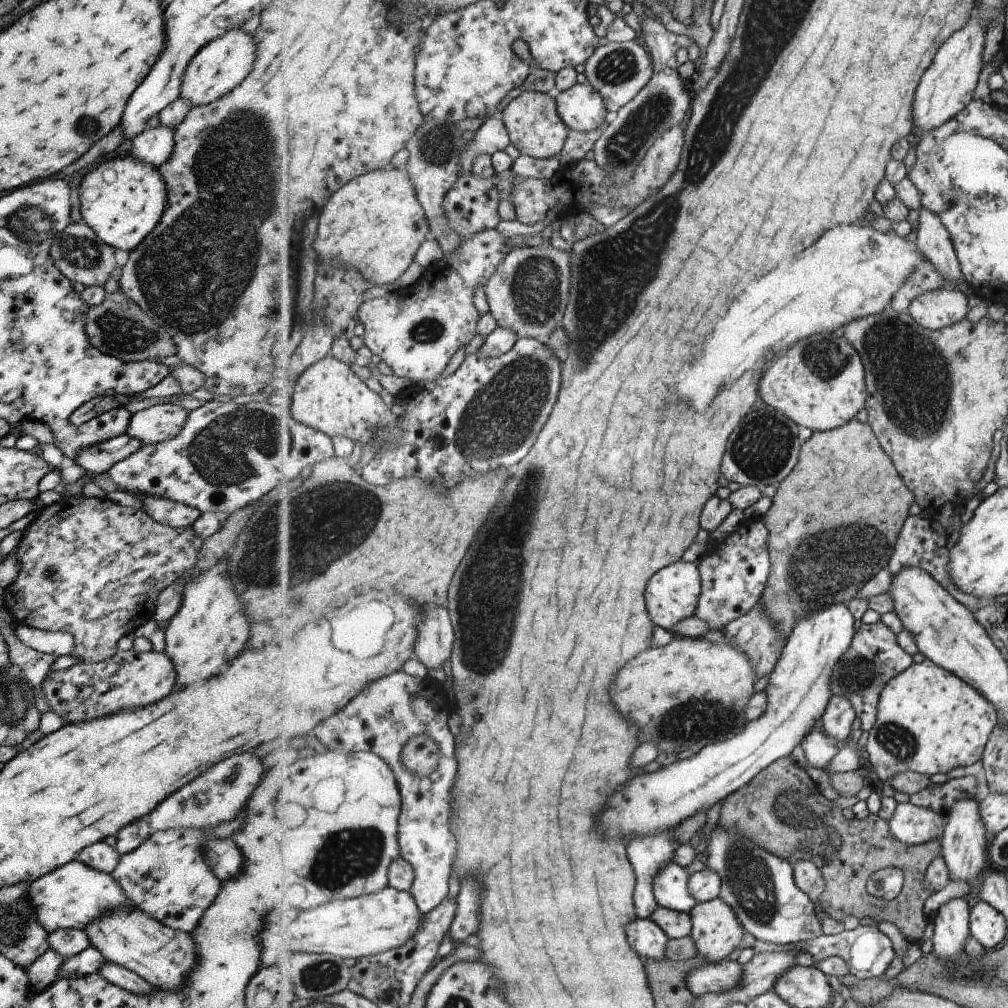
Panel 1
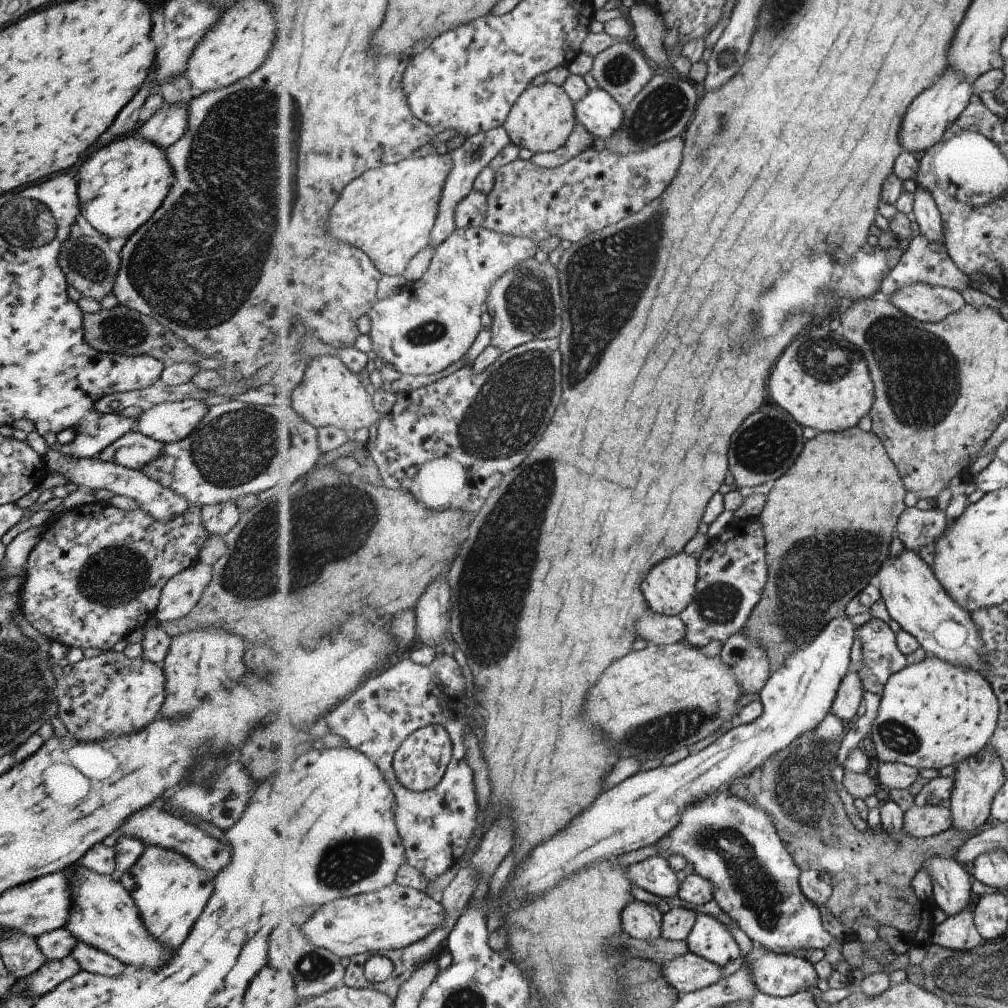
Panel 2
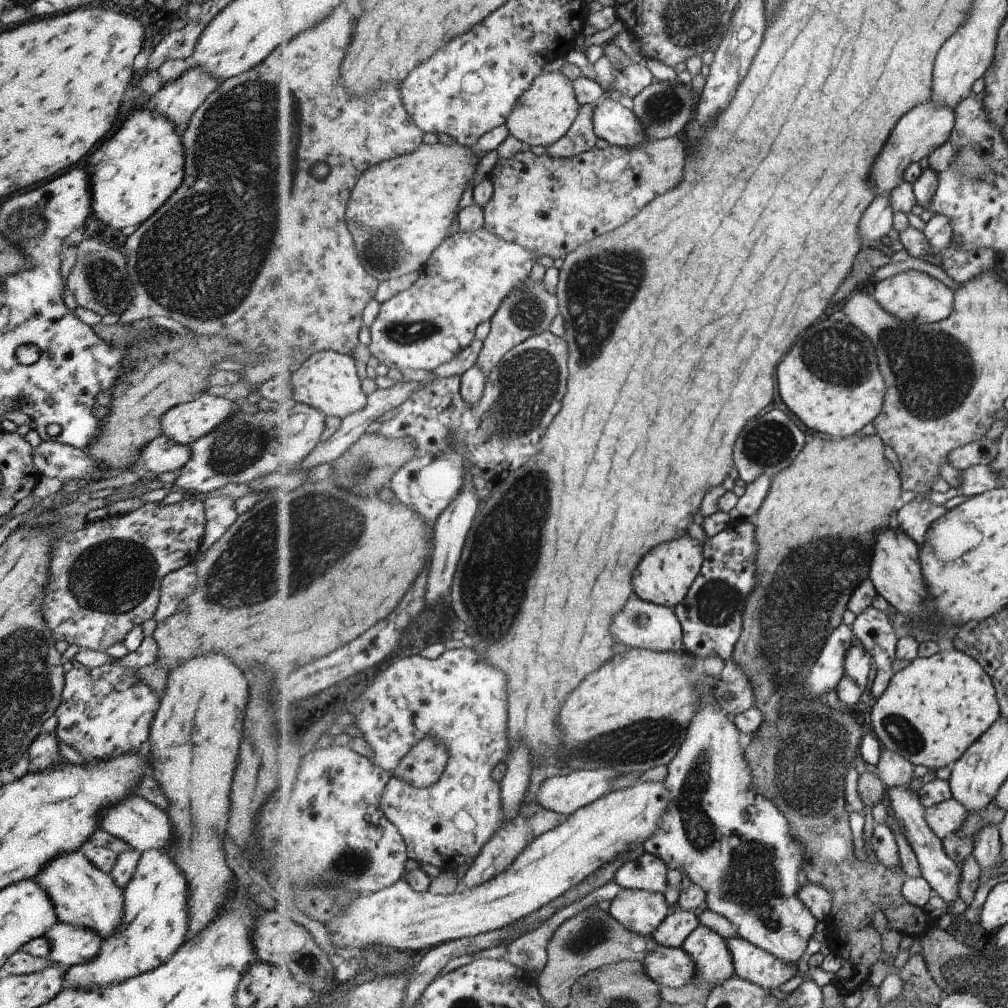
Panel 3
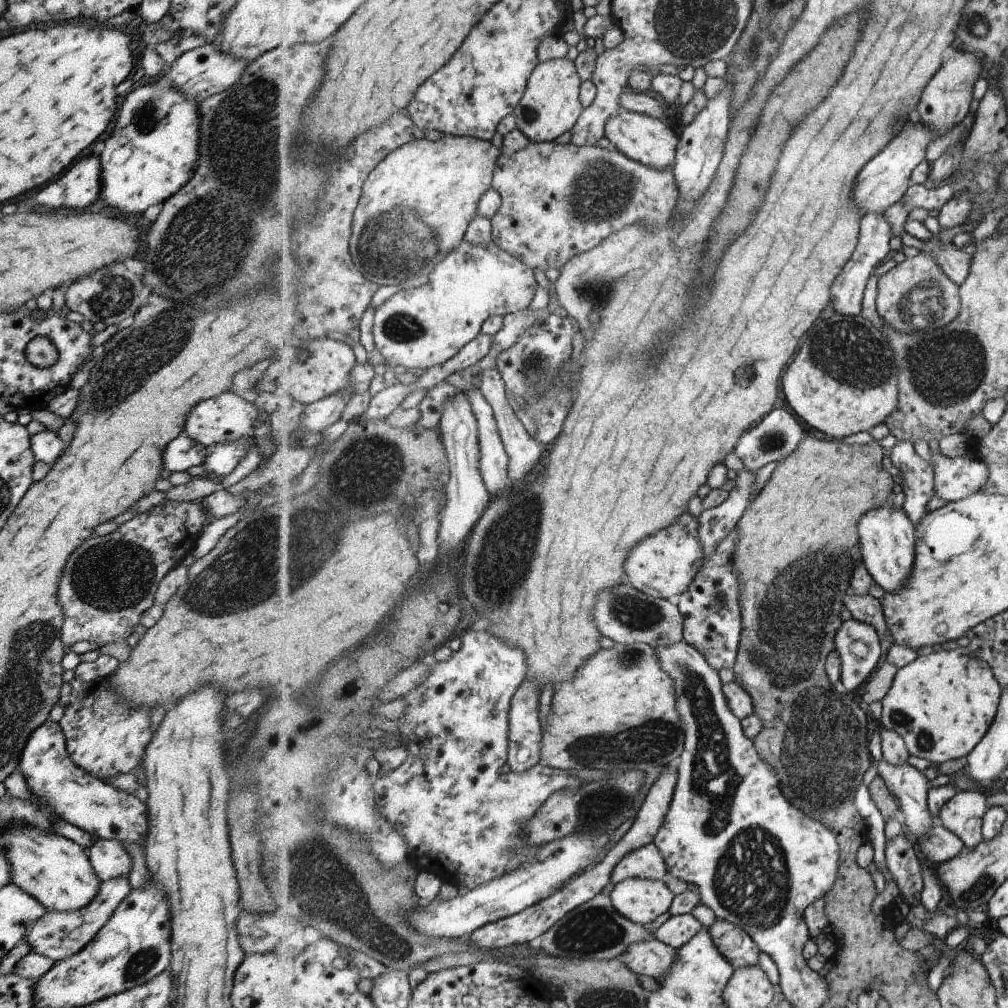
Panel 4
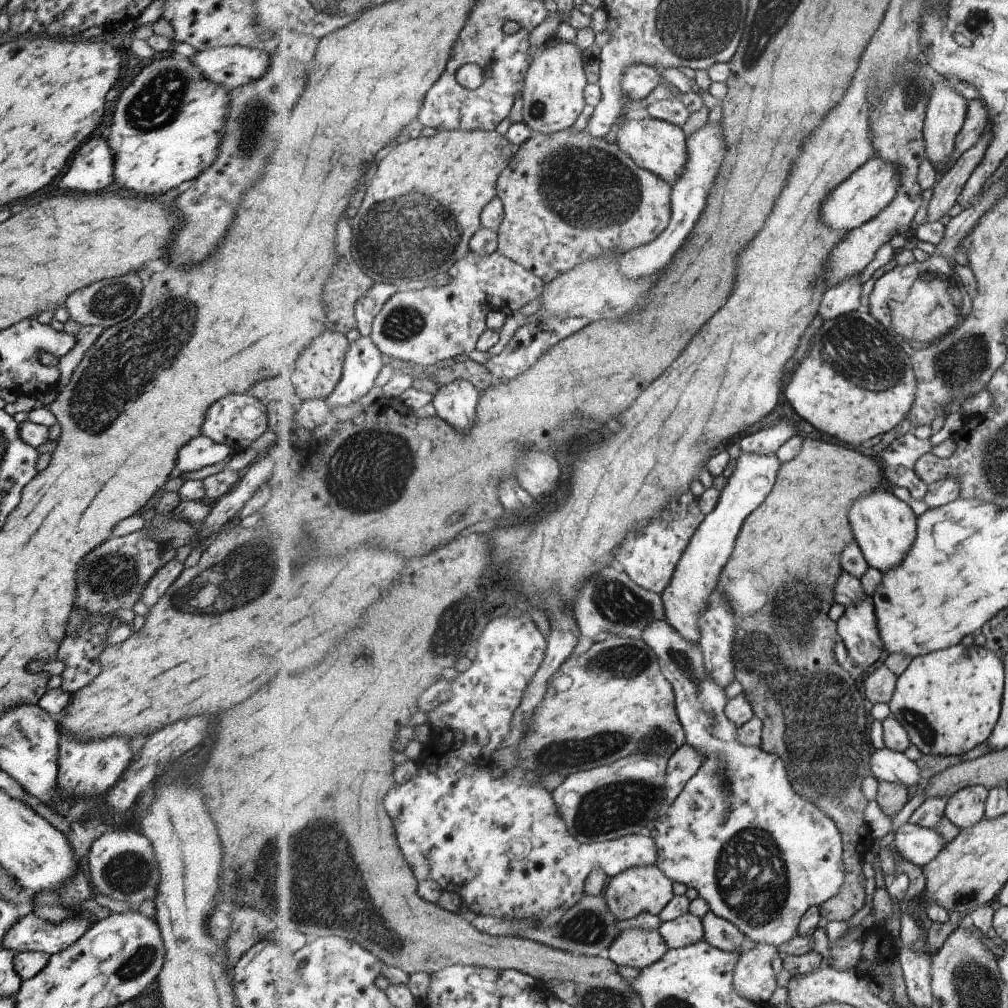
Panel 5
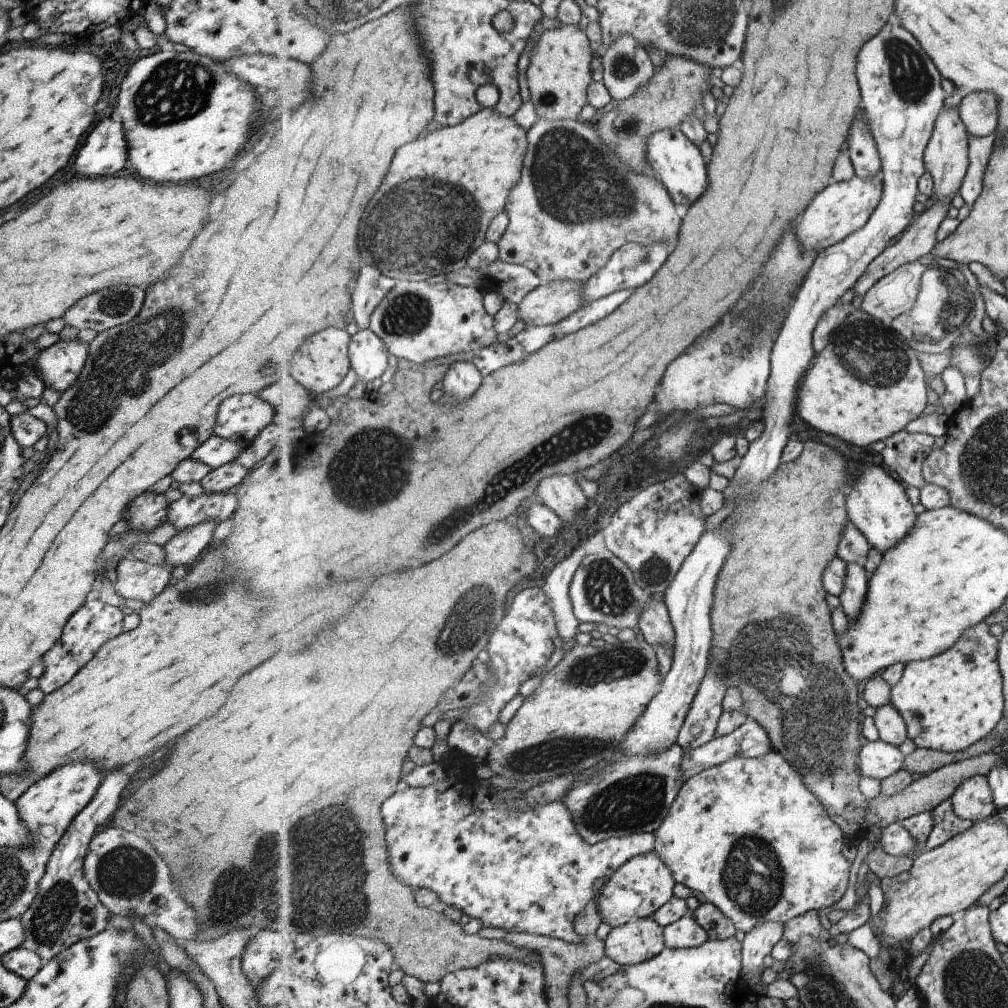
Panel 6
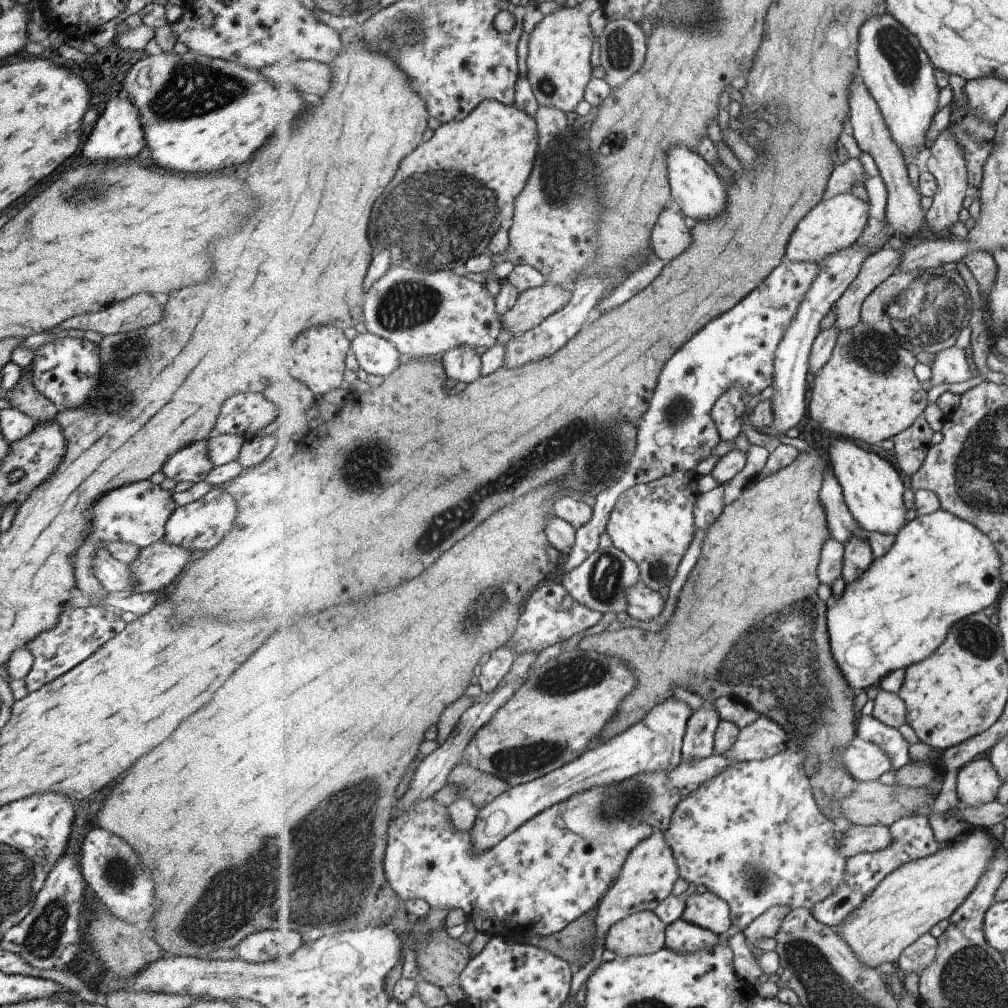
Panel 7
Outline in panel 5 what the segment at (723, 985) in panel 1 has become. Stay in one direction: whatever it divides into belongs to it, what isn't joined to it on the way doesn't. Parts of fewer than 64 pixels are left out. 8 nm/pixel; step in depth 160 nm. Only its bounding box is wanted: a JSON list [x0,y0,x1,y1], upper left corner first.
[606,929,670,969]

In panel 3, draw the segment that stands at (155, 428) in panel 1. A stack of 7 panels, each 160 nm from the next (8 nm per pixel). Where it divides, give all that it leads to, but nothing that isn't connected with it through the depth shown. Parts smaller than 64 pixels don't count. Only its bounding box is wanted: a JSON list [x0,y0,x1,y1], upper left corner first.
[159,393,239,445]

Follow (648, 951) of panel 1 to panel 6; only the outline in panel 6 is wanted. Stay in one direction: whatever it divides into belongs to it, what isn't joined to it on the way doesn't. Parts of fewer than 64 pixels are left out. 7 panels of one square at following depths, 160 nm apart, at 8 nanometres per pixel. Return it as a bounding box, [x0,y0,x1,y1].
[596,851,676,929]

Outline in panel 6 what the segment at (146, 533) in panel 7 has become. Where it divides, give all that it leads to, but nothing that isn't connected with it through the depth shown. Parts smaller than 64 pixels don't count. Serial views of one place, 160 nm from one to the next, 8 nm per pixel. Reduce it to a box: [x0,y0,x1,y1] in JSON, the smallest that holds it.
[124,492,168,532]

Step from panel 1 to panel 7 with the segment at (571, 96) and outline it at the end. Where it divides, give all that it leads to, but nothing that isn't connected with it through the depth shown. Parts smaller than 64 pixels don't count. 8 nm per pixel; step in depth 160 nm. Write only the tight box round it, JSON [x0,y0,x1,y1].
[668,147,729,222]

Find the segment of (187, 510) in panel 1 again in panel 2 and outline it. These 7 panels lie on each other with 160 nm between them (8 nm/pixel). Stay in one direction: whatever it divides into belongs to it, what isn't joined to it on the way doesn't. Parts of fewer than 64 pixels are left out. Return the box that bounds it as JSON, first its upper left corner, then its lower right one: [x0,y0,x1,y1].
[41,449,189,522]

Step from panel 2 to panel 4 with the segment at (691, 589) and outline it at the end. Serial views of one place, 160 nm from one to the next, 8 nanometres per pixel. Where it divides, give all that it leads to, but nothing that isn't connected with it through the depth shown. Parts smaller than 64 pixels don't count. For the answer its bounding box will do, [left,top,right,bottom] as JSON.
[627,511,705,598]

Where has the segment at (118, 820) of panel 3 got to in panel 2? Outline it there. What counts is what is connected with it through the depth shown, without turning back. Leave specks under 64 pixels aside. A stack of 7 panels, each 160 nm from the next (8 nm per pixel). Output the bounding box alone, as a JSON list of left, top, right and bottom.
[118,804,231,876]

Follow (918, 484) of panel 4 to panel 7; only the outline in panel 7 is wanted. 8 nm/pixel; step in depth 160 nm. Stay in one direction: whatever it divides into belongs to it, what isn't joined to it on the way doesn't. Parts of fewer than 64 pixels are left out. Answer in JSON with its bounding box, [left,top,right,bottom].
[893,416,933,476]

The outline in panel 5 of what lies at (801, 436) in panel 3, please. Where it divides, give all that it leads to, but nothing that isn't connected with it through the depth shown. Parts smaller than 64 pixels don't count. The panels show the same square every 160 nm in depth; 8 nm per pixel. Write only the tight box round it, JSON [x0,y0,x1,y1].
[740,418,800,454]

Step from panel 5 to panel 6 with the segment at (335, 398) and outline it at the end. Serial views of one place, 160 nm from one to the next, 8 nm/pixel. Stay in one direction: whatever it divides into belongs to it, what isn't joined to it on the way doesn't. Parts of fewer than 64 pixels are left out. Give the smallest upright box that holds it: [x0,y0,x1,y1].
[351,328,392,384]

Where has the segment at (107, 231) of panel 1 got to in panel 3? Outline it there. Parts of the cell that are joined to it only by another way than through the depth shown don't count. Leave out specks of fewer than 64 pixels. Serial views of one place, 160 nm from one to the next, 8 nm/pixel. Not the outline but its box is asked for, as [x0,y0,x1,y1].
[89,108,183,231]

